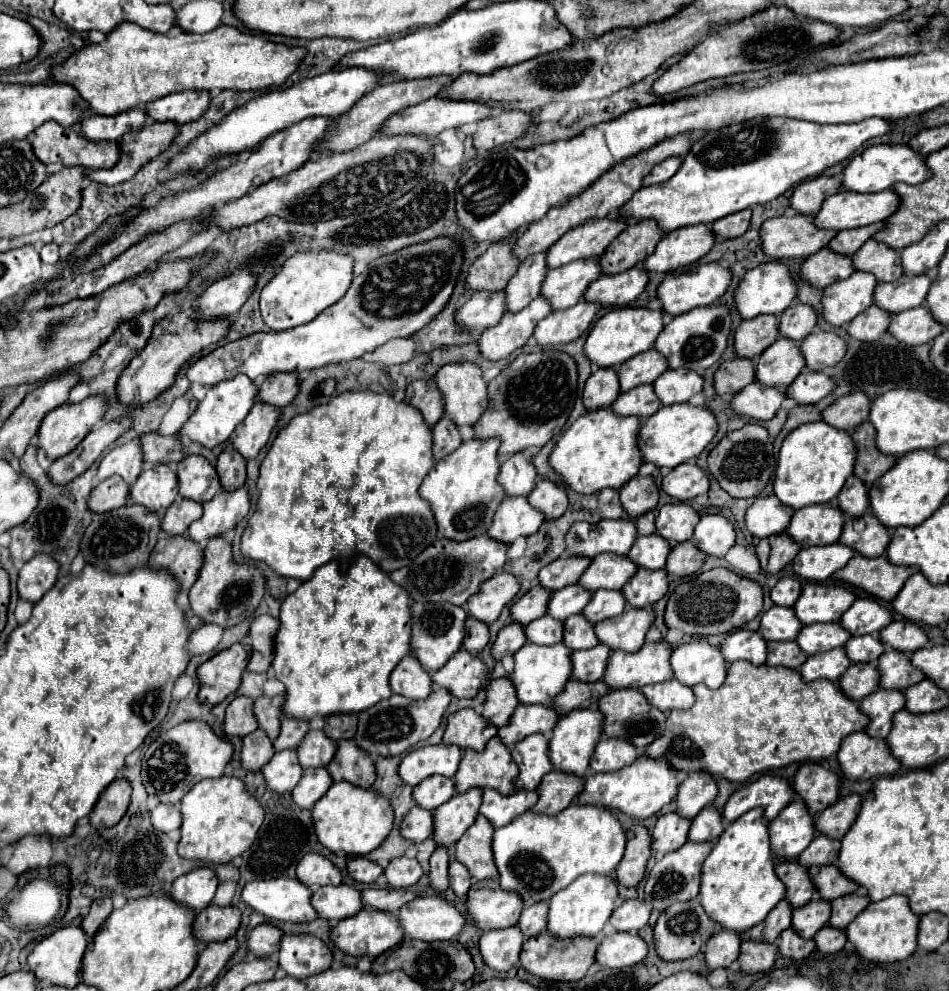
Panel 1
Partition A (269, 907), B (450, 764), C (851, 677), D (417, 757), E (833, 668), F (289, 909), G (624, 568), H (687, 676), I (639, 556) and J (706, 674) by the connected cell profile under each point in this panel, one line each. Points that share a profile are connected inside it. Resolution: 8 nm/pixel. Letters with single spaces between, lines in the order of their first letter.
A F
B D
C
E
G
H J
I

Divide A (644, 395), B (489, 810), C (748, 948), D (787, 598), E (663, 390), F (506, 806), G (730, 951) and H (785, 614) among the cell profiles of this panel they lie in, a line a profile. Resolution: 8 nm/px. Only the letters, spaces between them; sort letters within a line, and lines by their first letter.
A
B F
C
D
E
G
H

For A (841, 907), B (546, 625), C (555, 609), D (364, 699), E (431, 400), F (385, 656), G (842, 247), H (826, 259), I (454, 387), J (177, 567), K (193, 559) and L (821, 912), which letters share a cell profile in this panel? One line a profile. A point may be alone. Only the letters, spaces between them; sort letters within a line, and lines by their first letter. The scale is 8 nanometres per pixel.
A
B
C
D F
E
G
H
I
J K
L

